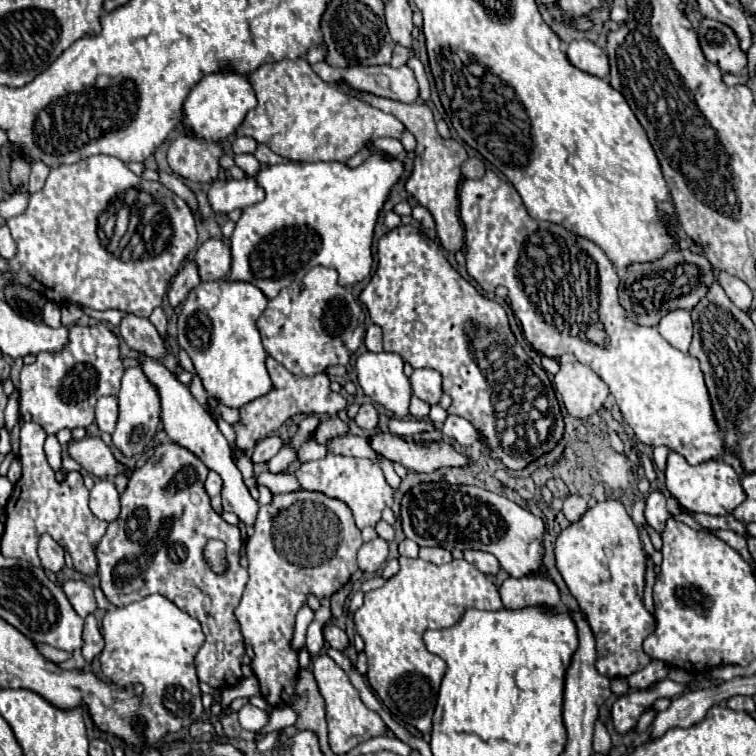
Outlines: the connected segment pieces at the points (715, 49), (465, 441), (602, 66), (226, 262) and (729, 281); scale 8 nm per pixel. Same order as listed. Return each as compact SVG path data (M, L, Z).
M703 18L699 26L699 44L705 58L711 64L717 64L721 72L739 74L747 66L747 58L739 52L739 40L735 40L735 32L717 20Z
M447 416L442 425L442 433L451 440L459 442L463 448L471 446L477 440L477 432L469 420L463 420L459 416Z
M573 40L567 46L567 58L569 62L597 78L607 78L609 76L609 60L603 48L593 44L591 40Z
M207 240L197 248L193 258L199 264L199 276L203 282L227 278L231 270L231 248L223 240Z
M719 272L719 284L735 306L739 306L743 312L749 312L749 308L751 308L751 290L743 280L739 280L739 278L735 278L727 272Z

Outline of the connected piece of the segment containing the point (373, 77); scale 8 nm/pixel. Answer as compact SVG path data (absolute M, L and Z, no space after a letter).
M317 62L313 70L329 84L347 84L351 90L367 92L381 98L403 100L407 104L419 98L419 86L413 70L407 66L347 66L335 68L327 62Z

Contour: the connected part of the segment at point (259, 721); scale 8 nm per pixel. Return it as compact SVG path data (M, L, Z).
M245 704L237 714L239 714L241 728L245 728L249 732L259 732L269 722L269 712L261 710L253 704Z

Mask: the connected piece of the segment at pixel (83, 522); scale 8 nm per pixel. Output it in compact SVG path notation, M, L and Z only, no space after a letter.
M21 424L19 458L23 464L23 474L5 506L7 520L1 538L1 554L7 558L25 560L39 568L41 564L37 564L37 540L41 534L51 534L53 540L57 540L65 550L69 550L75 568L87 576L93 576L97 572L95 548L107 530L107 522L99 520L89 510L89 490L85 488L83 476L79 472L69 472L65 482L55 480L55 472L43 452L43 442L45 430L39 424Z

